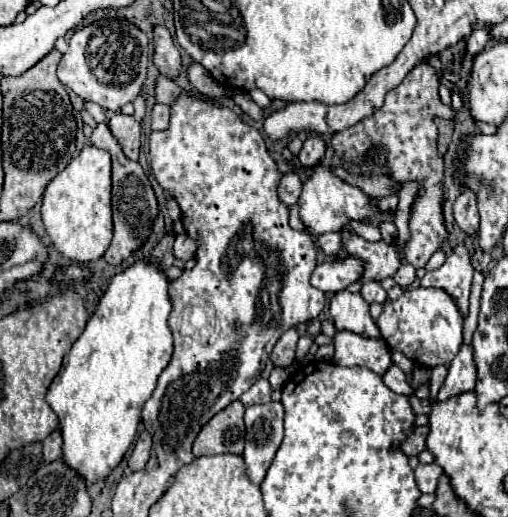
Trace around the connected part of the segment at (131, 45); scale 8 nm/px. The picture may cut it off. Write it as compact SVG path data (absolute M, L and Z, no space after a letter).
M100 19L74 31L70 49L58 63L60 83L78 97L98 103L106 111L118 111L136 99L150 65L148 35L126 19Z

